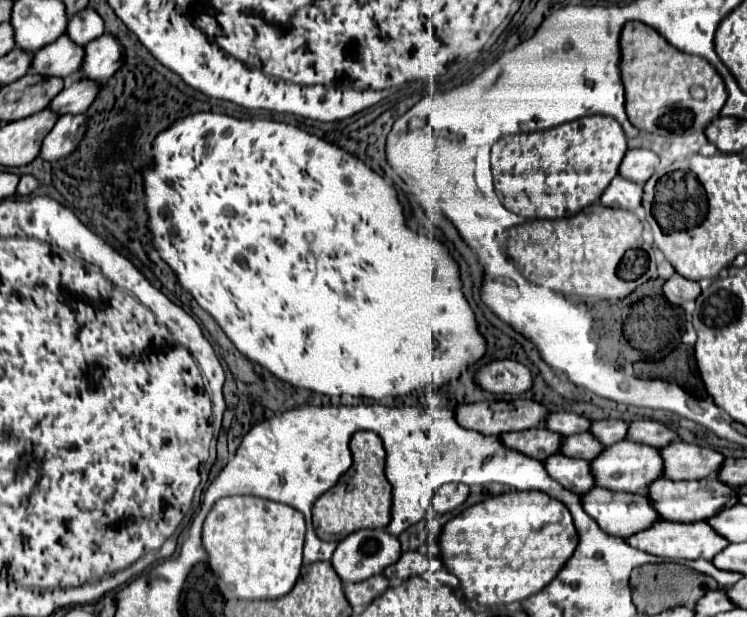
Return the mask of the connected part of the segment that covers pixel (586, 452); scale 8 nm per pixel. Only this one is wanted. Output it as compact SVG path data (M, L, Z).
M589 432L585 434L575 434L575 436L567 436L563 438L563 454L571 456L571 458L583 458L583 460L595 460L595 456L599 456L599 452L603 452L603 444L599 444L599 440L595 440Z

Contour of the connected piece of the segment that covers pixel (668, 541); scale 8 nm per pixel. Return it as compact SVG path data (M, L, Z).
M661 520L659 524L653 524L647 532L639 532L631 538L627 538L627 542L633 548L639 548L647 554L653 556L661 556L661 558L669 558L669 560L695 560L695 558L705 558L705 560L713 560L715 554L719 554L729 540L719 536L707 522L691 522L691 524L671 524L667 520Z

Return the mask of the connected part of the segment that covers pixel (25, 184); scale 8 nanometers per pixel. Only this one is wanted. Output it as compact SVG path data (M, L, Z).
M23 174L23 176L21 176L21 182L19 182L19 186L17 186L17 192L19 192L21 196L29 196L37 186L39 186L39 180L37 180L33 174Z

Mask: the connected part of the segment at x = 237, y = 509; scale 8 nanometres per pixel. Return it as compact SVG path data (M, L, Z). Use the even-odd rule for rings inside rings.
M229 496L215 502L203 524L203 546L225 598L267 600L285 596L303 564L305 518L299 510L257 496Z

